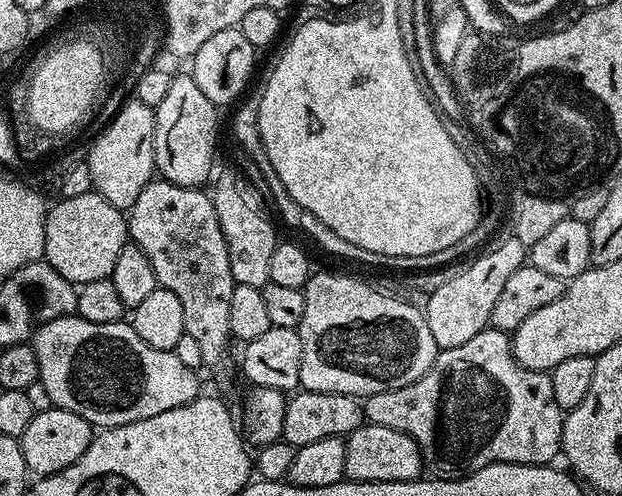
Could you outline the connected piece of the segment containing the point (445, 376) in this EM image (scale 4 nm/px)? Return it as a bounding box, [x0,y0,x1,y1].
[362,326,565,479]

